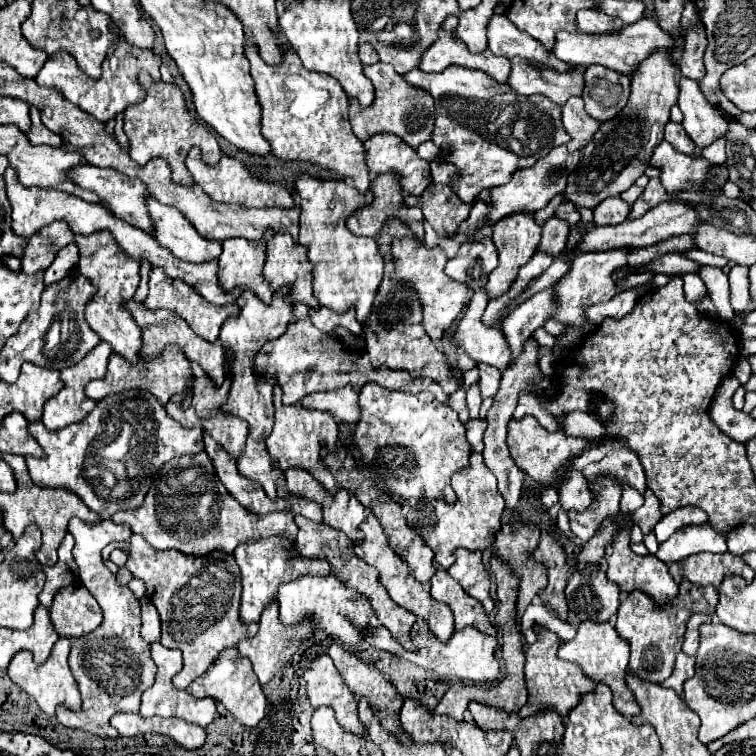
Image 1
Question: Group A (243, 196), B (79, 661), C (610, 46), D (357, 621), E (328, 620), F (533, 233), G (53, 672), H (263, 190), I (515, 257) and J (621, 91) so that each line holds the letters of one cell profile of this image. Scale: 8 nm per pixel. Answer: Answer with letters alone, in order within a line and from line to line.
A H
B
C
D E
F I
G
J

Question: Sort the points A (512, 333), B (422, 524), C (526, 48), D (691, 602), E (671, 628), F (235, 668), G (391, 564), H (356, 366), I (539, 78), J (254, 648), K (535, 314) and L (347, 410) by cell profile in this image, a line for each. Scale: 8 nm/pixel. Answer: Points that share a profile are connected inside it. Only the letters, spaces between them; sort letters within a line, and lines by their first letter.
A K
B
C
D E
F
G
H
I
J
L

